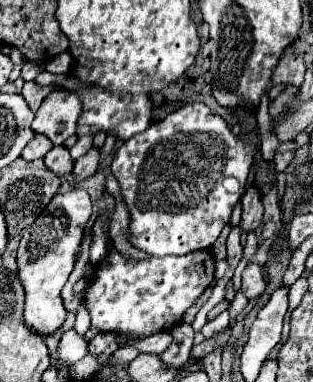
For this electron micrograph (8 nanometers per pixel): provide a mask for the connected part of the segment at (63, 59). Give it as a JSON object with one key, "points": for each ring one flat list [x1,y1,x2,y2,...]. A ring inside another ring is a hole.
{"points":[[65,51,65,53,57,55,55,59,49,59,45,69,51,71,51,73,67,73,71,69,71,63,73,63,73,57,71,57,69,51]]}

